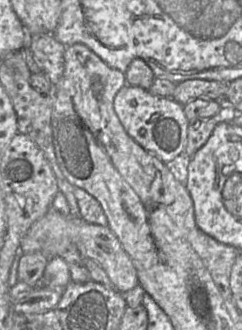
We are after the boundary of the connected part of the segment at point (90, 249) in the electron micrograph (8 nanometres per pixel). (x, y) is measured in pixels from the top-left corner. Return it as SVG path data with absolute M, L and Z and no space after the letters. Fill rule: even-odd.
M51 209L31 226L20 243L22 254L42 253L47 258L62 257L62 253L70 246L76 247L82 255L99 264L107 273L113 288L120 294L139 285L136 268L112 230L108 226L85 222L77 215L66 216Z

